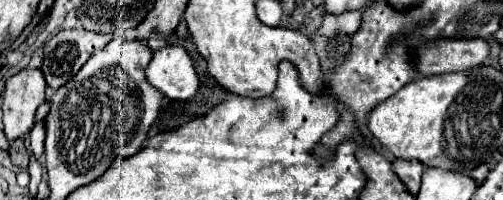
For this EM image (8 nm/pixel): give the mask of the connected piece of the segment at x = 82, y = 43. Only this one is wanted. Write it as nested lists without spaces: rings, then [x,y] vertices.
[[[87,29],[59,31],[43,47],[45,59],[41,71],[47,85],[53,91],[63,87],[71,77],[79,73],[79,69],[89,61],[89,57],[97,49],[103,49],[111,39],[113,35],[93,33]]]

